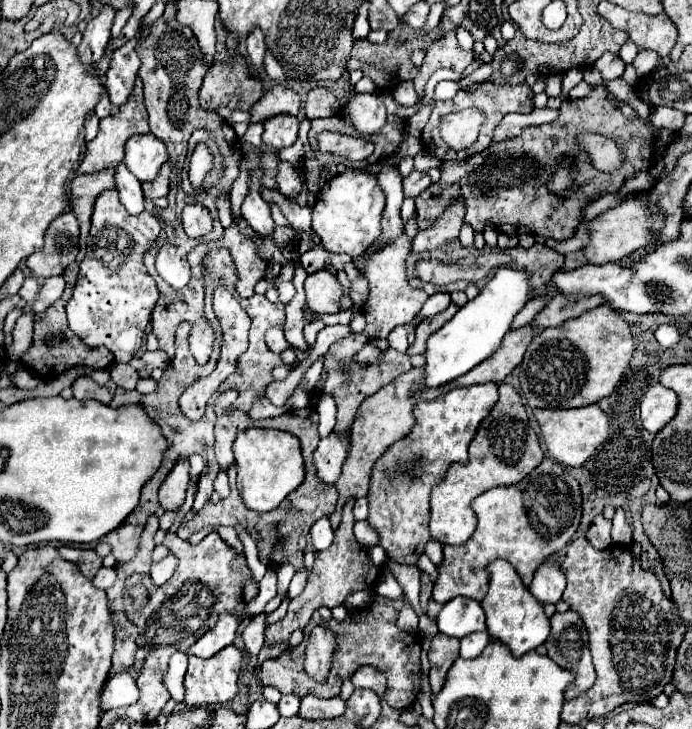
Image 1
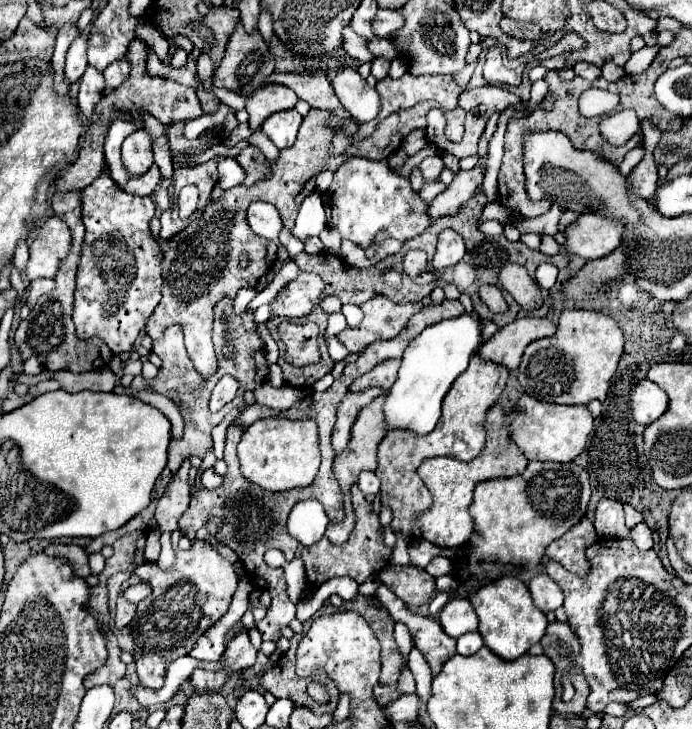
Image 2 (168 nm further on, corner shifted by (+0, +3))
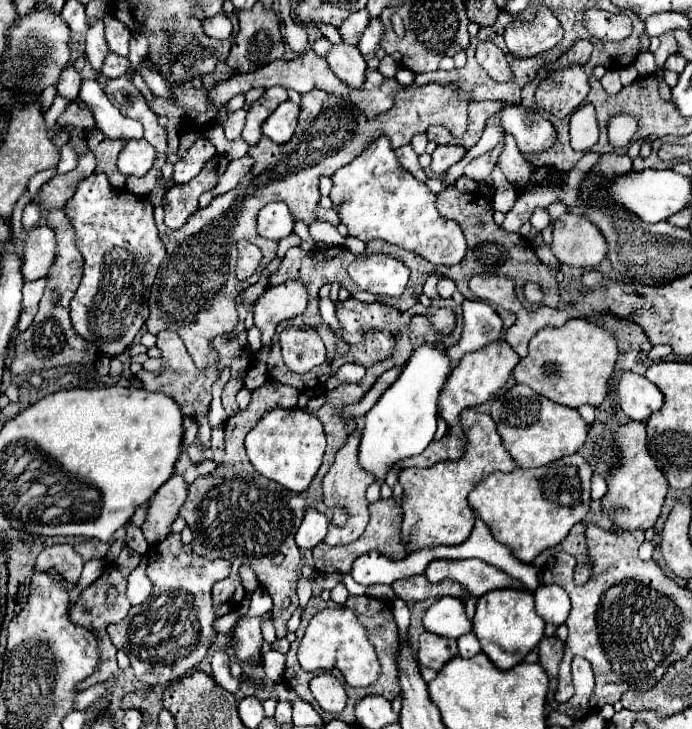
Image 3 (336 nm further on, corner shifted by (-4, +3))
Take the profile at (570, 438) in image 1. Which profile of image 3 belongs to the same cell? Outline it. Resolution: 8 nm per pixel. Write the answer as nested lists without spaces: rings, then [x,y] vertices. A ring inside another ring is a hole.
[[[515,384],[511,390],[493,400],[491,418],[497,426],[503,446],[519,468],[539,468],[551,460],[575,454],[583,446],[589,428],[577,410],[551,402],[523,384]]]

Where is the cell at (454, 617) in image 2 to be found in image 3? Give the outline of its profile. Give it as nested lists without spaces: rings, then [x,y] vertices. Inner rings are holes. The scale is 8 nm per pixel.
[[[453,596],[439,598],[423,616],[423,628],[431,634],[459,638],[471,632],[471,622],[465,616],[465,606]]]

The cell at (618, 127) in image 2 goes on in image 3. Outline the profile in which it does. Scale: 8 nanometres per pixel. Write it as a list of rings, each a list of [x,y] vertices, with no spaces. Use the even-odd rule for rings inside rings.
[[[617,115],[611,118],[608,127],[610,143],[615,148],[627,146],[637,130],[637,122],[631,115]]]

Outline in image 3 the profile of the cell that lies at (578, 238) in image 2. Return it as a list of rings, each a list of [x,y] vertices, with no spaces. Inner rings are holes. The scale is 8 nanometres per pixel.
[[[563,214],[553,224],[551,252],[561,264],[569,266],[597,266],[607,256],[607,242],[603,234],[583,216]]]

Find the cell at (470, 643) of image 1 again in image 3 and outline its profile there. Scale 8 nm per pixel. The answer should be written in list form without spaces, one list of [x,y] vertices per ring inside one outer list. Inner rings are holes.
[[[473,632],[457,638],[457,644],[459,644],[459,656],[463,656],[463,658],[471,658],[471,656],[475,656],[475,654],[481,652],[479,640],[475,638]]]

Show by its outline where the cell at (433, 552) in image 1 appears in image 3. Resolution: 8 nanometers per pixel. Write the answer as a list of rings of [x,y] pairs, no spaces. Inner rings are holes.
[[[433,560],[429,562],[425,576],[431,582],[441,582],[443,578],[451,578],[461,586],[465,586],[475,598],[497,588],[527,590],[521,580],[509,578],[503,570],[497,570],[495,566],[481,560]]]

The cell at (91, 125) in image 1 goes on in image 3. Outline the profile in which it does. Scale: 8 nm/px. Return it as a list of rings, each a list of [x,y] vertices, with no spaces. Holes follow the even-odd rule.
[[[101,20],[93,22],[91,28],[87,30],[87,36],[85,36],[85,54],[87,54],[87,60],[91,62],[93,70],[99,74],[101,72],[101,62],[109,54],[109,48],[107,48],[107,42],[105,42],[105,32],[103,32],[103,22]]]

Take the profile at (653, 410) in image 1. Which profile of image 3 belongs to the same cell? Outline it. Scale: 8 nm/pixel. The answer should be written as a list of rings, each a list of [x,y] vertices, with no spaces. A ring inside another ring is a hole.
[[[623,372],[621,382],[617,386],[617,394],[623,412],[631,420],[645,422],[653,412],[657,412],[663,406],[661,390],[645,376],[635,372]]]

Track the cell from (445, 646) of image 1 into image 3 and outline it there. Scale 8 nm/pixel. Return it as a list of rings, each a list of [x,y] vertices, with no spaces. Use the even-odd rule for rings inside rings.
[[[423,632],[419,638],[419,652],[417,654],[419,654],[421,666],[427,666],[427,668],[439,672],[459,652],[457,652],[457,642],[453,638]]]

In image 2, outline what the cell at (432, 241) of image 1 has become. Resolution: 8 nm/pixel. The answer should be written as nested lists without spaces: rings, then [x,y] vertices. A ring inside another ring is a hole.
[[[477,164],[471,170],[457,172],[457,176],[449,184],[449,188],[445,192],[441,192],[433,200],[433,204],[429,206],[429,222],[433,224],[441,216],[455,216],[459,212],[459,208],[463,206],[463,202],[473,198],[481,180],[483,180],[483,166],[481,164]]]

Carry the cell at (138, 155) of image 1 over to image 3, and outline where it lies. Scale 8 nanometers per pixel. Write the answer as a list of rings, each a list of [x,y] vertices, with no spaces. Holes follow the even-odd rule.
[[[145,138],[129,140],[125,144],[125,148],[119,152],[117,168],[125,176],[129,176],[129,174],[141,176],[141,174],[149,172],[149,168],[153,166],[153,160],[155,160],[155,150]]]

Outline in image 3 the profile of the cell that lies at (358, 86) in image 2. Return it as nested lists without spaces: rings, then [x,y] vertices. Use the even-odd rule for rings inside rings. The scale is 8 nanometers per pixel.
[[[345,42],[331,44],[331,50],[325,56],[329,68],[339,76],[343,82],[347,82],[353,88],[361,88],[365,82],[365,60],[359,54],[357,46],[349,46]]]

